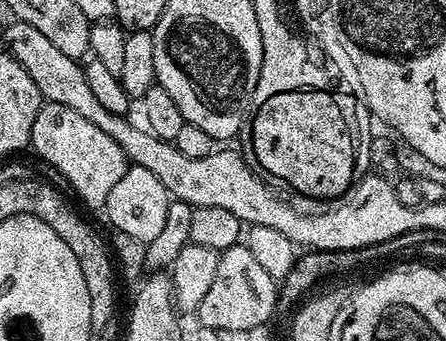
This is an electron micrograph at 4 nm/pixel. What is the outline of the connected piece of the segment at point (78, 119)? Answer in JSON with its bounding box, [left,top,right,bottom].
[30,101,128,210]

